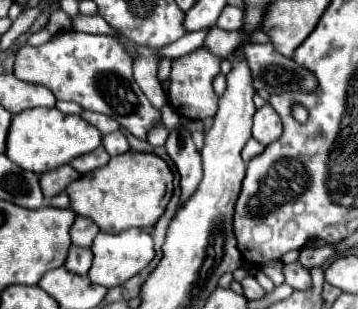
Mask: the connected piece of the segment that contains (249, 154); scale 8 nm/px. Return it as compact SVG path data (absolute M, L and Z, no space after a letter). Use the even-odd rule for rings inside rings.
M251 138L251 140L245 144L245 148L243 148L243 160L249 162L253 156L261 154L263 150L265 150L265 146L261 146L261 142L257 142L257 140Z

